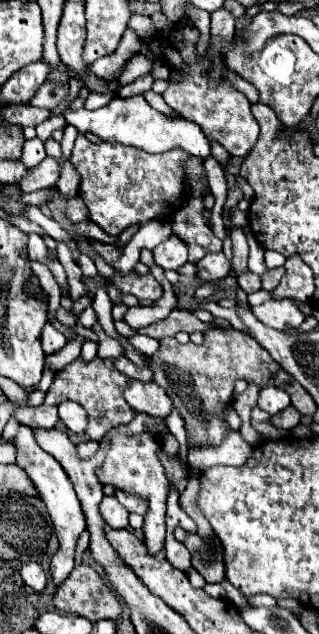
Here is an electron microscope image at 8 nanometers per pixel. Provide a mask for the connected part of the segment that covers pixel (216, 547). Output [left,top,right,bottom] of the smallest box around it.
[174,527,224,583]

